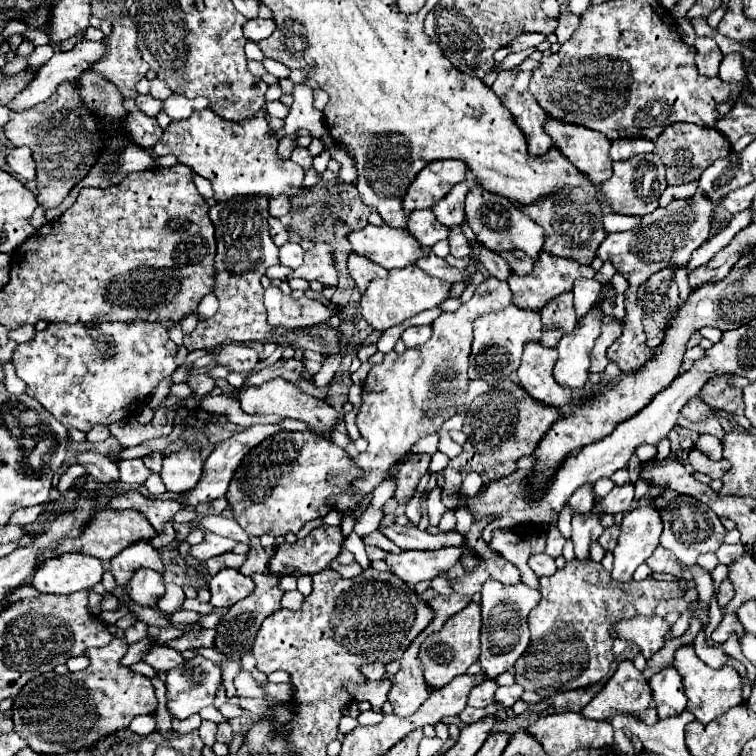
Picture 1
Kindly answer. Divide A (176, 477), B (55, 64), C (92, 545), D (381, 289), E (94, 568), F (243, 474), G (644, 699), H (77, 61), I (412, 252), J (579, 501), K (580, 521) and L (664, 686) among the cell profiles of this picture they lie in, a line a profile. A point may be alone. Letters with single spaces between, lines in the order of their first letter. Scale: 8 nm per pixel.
A
B H
C
D
E
F
G
I
J
K
L

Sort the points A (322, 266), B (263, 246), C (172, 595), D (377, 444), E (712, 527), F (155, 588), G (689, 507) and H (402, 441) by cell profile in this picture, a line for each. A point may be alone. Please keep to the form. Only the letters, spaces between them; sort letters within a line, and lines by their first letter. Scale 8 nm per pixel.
A
B
C
D H
E G
F

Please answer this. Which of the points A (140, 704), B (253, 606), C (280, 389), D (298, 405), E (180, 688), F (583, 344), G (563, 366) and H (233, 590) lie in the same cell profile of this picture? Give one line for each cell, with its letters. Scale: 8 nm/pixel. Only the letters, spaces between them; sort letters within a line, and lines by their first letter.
A
B
C D
E
F G
H

